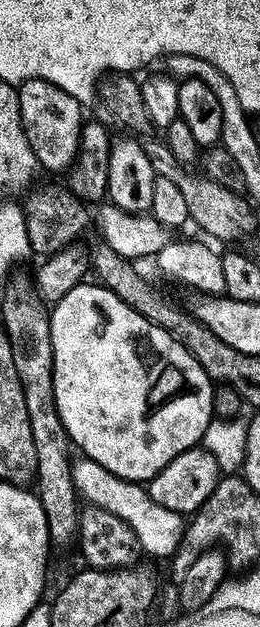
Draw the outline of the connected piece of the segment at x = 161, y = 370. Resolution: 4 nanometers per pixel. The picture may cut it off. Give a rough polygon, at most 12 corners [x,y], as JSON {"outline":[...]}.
{"outline":[[103,285],[51,310],[71,444],[137,483],[197,448],[218,389]]}

